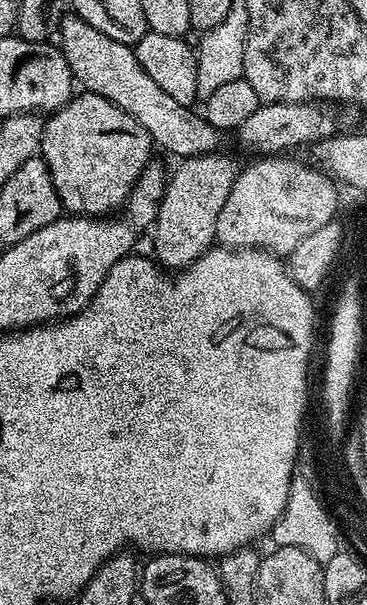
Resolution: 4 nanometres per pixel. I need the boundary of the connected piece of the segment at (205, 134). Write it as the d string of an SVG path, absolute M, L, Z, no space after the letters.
M65 16L61 18L58 27L58 45L64 53L66 64L70 68L73 79L80 82L89 94L97 94L122 108L146 132L152 137L153 143L160 146L168 154L177 154L177 159L183 160L202 156L203 154L214 154L221 149L221 131L213 128L208 121L195 109L178 104L178 100L172 99L150 76L146 76L146 68L138 64L136 51L131 45L119 43L102 32L91 27L86 20L77 16Z

